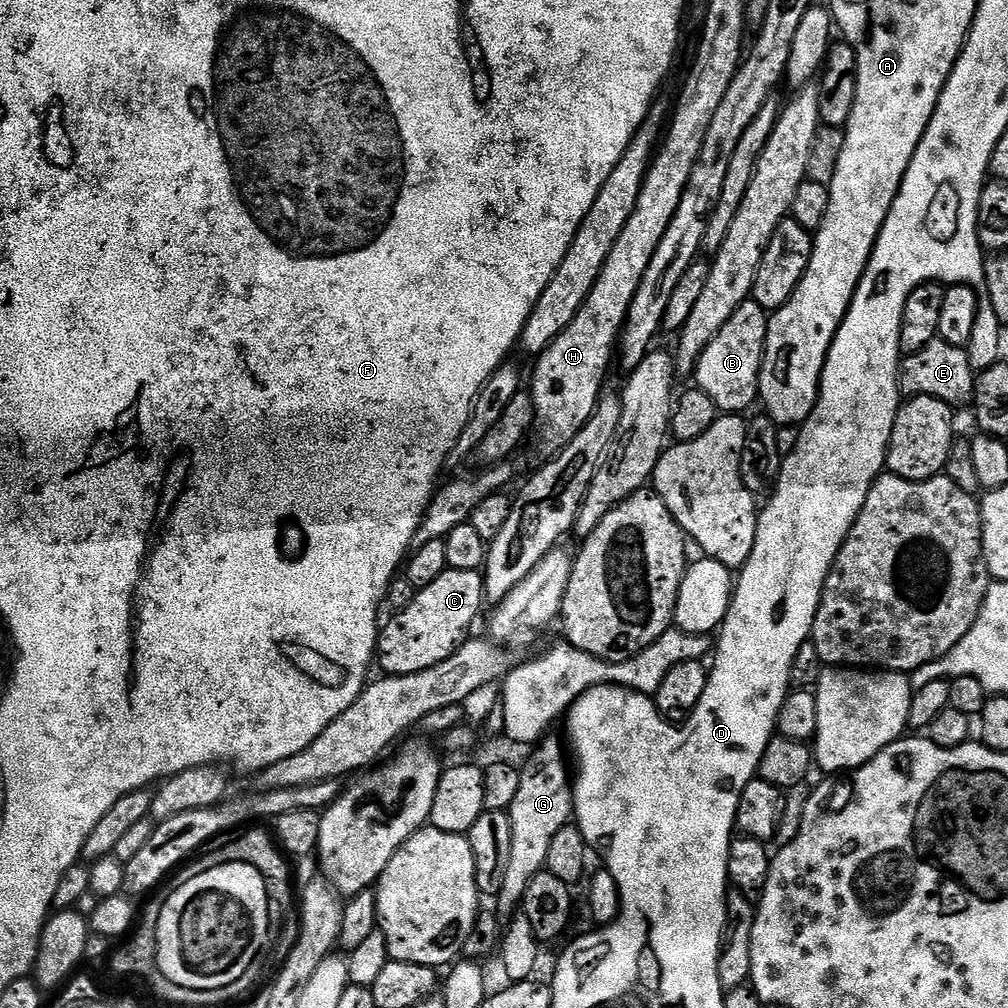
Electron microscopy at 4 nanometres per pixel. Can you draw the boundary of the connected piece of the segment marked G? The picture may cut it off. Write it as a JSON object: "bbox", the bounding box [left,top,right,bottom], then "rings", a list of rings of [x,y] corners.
{"bbox":[494,734,574,918],"rings":[[[552,734],[545,735],[531,752],[532,757],[520,768],[518,794],[507,811],[510,818],[510,863],[506,869],[506,879],[502,881],[502,890],[494,900],[495,911],[505,918],[517,915],[524,902],[526,886],[530,886],[530,882],[534,882],[534,878],[545,871],[550,838],[554,838],[554,834],[558,834],[558,830],[569,824],[574,816],[573,781],[570,772],[568,776],[568,764],[564,761],[559,742]]]}

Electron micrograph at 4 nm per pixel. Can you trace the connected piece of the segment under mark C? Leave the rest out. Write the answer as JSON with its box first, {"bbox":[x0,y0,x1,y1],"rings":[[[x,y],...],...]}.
{"bbox":[375,568,485,676],"rings":[[[449,568],[430,586],[419,589],[410,606],[397,611],[388,625],[381,627],[376,641],[375,659],[380,664],[380,672],[390,676],[402,674],[418,674],[418,670],[430,670],[430,666],[438,666],[438,662],[446,662],[450,654],[457,652],[470,638],[468,632],[472,623],[480,616],[480,607],[485,606],[484,577],[480,572],[470,570],[454,570]]]}

